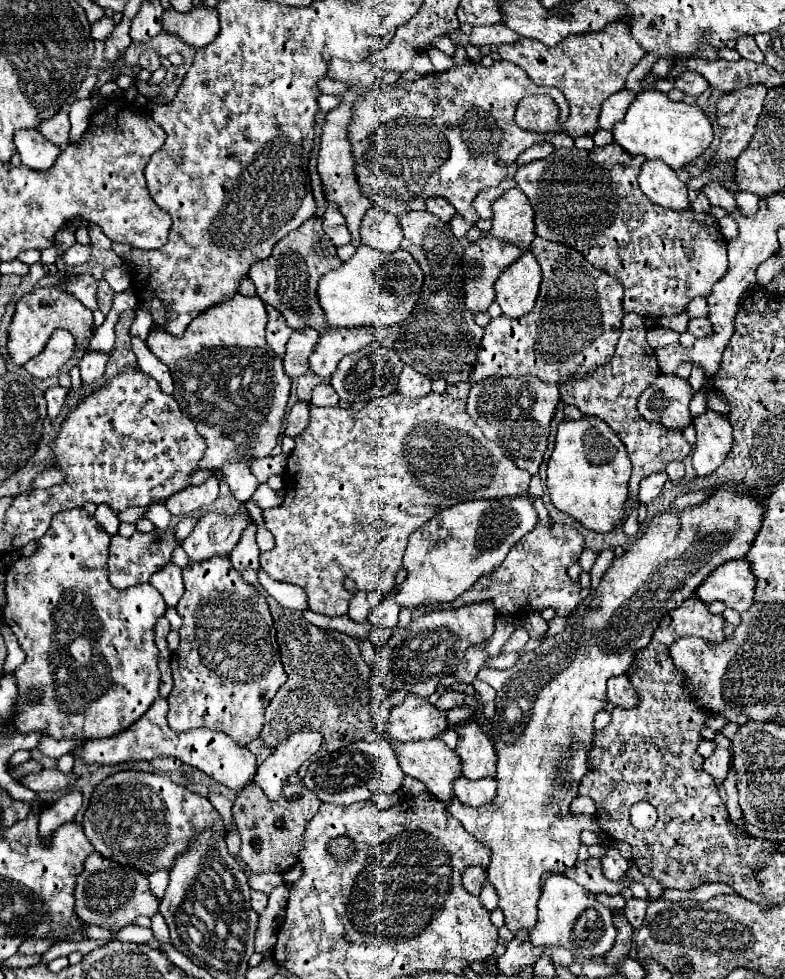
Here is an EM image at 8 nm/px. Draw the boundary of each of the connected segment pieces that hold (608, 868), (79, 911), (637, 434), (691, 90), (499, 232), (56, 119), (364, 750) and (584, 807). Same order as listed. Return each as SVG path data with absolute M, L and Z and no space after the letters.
M610 848L606 852L606 856L602 858L602 868L604 868L604 876L610 880L624 880L626 872L628 872L628 860L624 860L618 850Z
M92 852L84 860L84 870L76 878L74 912L82 924L94 924L108 930L118 930L134 924L138 916L154 916L158 912L158 900L150 892L148 878L134 872L134 868L120 866L114 860L106 860L98 852Z
M626 314L622 320L622 336L616 344L616 356L608 362L608 366L598 368L594 376L588 376L588 380L568 380L568 384L560 384L560 396L564 404L576 406L584 416L596 416L604 420L616 436L624 442L628 450L628 458L632 462L632 478L630 478L630 500L638 498L638 486L640 480L654 472L664 472L664 468L674 460L684 460L692 446L682 436L682 432L668 432L666 428L660 428L660 424L648 424L636 410L636 400L656 380L660 374L656 364L656 354L646 342L646 328L640 314Z
M684 72L682 78L676 80L676 88L682 90L686 96L694 96L694 98L696 98L696 96L704 94L704 90L708 90L710 84L708 84L708 80L706 80L702 74L698 74L698 72Z
M510 188L492 204L492 210L494 218L490 234L516 244L522 252L528 252L532 240L536 238L536 232L534 212L524 192L520 192L520 188Z
M62 108L56 116L52 116L50 120L44 120L44 124L40 124L38 128L48 140L52 140L54 144L62 146L68 142L70 138L70 120L68 120L68 108Z
M356 742L350 744L348 748L328 754L308 766L308 772L304 776L304 786L312 788L322 802L330 804L340 804L340 806L350 806L354 802L370 800L376 792L396 792L402 788L404 772L398 766L396 754L388 744L384 742Z
M578 796L574 802L572 802L572 812L574 814L594 814L596 812L596 806L590 798L586 796Z

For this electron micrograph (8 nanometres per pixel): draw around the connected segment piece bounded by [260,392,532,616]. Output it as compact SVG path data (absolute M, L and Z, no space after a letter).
M430 392L428 396L420 398L420 400L408 400L404 396L396 396L390 394L386 398L376 398L370 404L366 404L362 410L344 410L340 406L334 408L320 408L320 406L310 406L310 422L306 426L306 430L294 438L296 446L288 458L288 466L286 466L286 494L284 494L284 502L278 508L272 510L262 510L262 518L264 518L264 526L272 532L276 546L270 552L260 552L260 566L262 570L280 582L288 582L288 584L296 584L306 588L308 594L308 604L312 612L320 612L326 616L342 616L348 612L348 602L350 602L350 590L344 586L344 580L350 578L356 584L358 592L380 592L380 594L388 594L394 590L396 586L396 574L402 568L402 556L406 550L406 542L408 536L418 530L422 524L426 524L432 516L436 516L440 510L450 508L458 502L466 502L466 500L478 500L478 498L504 498L504 496L522 496L528 490L530 478L528 472L520 470L516 464L512 464L512 460L508 460L504 456L504 452L500 450L498 444L490 442L482 430L474 424L474 420L468 416L466 412L466 402L464 400L452 400L448 394L434 394Z

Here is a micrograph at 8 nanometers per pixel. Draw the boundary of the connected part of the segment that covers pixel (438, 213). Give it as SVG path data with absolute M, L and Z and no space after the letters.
M432 198L432 200L426 200L426 206L428 206L428 212L432 212L442 222L450 222L456 216L456 210L446 200Z

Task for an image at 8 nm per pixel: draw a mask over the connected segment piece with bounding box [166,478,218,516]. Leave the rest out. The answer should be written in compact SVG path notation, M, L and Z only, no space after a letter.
M208 478L204 484L190 486L190 488L182 490L180 494L168 498L166 508L174 516L186 516L188 512L194 512L194 510L200 510L202 506L212 504L216 498L218 498L218 480Z

